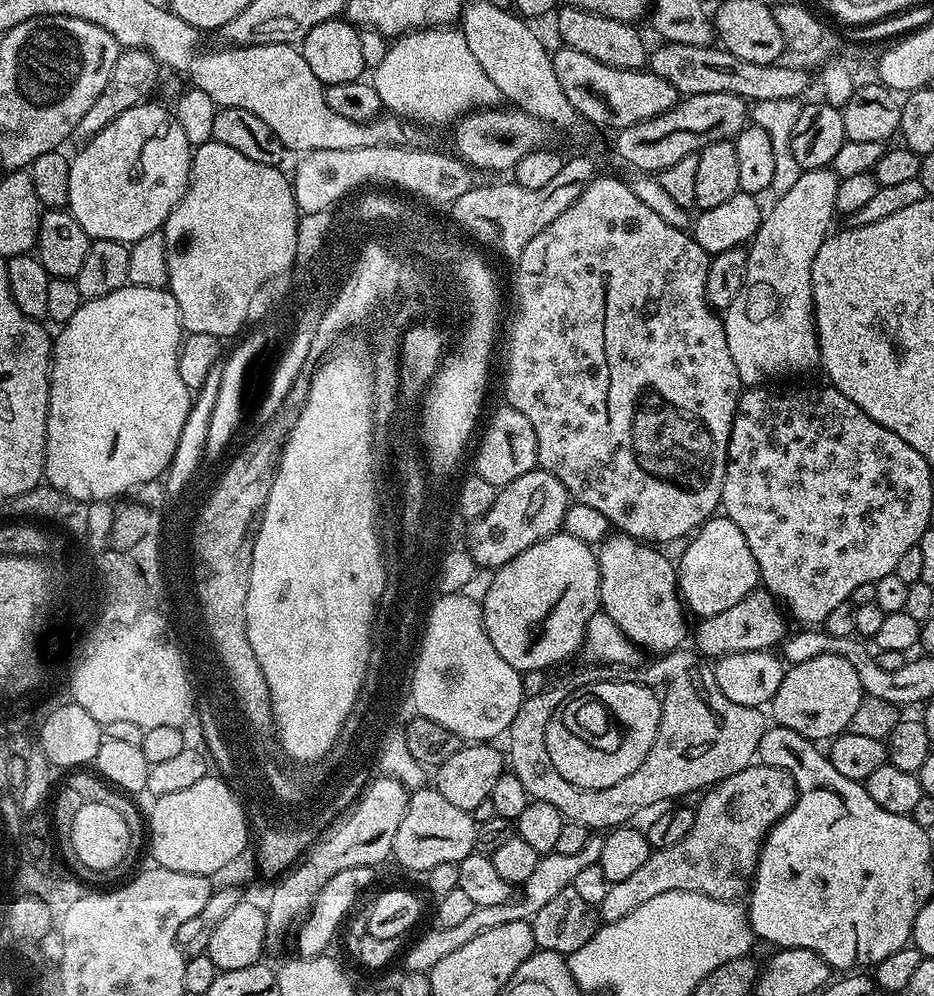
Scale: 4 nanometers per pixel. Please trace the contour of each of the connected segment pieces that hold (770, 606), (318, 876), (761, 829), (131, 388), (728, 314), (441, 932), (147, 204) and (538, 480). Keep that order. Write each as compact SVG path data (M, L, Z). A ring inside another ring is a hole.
M760 586L755 592L746 594L742 602L722 610L722 614L703 617L697 623L700 625L697 628L695 625L694 628L694 636L696 632L694 648L705 658L719 658L728 655L729 652L772 650L783 641L785 636L789 635L790 627L788 628L787 623L789 624L789 621L786 619L786 612L780 601L770 595L767 588Z
M377 775L360 793L354 807L344 817L349 816L342 822L340 820L295 868L275 881L273 902L267 910L269 945L278 943L287 934L288 927L290 932L293 925L316 901L322 886L326 886L326 882L334 878L334 874L339 874L341 870L350 870L354 866L372 868L392 856L394 834L398 834L398 825L406 814L409 795L410 792L394 777Z
M753 762L730 774L730 778L713 784L700 798L700 804L695 805L694 827L682 842L655 849L637 872L629 874L622 882L608 885L606 898L602 898L598 906L603 923L618 922L618 918L626 918L626 914L650 902L650 898L667 892L693 892L706 894L706 898L733 902L749 895L756 879L760 847L770 829L796 801L794 778L784 768Z
M129 284L127 288L119 288L114 290L114 294L106 294L106 298L94 298L93 300L85 300L81 304L78 314L74 314L74 318L70 318L59 329L60 332L55 333L54 343L52 345L52 363L50 365L50 375L48 377L48 417L46 418L46 446L44 447L44 475L43 479L47 481L51 487L62 490L66 494L70 494L70 498L81 502L93 502L92 500L108 500L111 496L123 497L123 492L127 488L132 488L135 484L148 484L151 480L158 481L165 475L171 466L174 458L175 447L178 446L178 440L182 435L182 428L186 424L187 416L191 412L194 394L190 389L182 383L182 374L178 374L178 354L180 353L180 345L182 343L182 325L180 323L180 311L178 310L178 302L174 302L171 292L167 288L143 288L142 286L134 286Z
M831 167L801 171L798 182L794 182L786 194L776 196L776 205L763 213L760 228L747 245L748 265L744 285L742 290L738 290L738 298L730 302L722 316L726 346L730 346L730 358L734 358L734 366L738 366L741 385L760 386L771 376L796 376L820 364L816 317L812 314L812 263L818 254L818 246L822 246L824 237L833 227L832 216L837 215L836 199L840 182L840 177Z
M592 834L589 835L586 846L578 850L578 854L558 854L554 851L541 855L537 868L530 874L530 878L526 878L526 882L519 889L520 897L518 897L518 892L515 898L506 902L498 902L494 906L476 907L474 914L470 914L459 926L446 926L445 928L432 926L432 929L412 949L409 947L403 953L402 959L404 958L405 964L403 967L410 972L431 973L432 968L438 966L442 958L446 958L446 954L454 954L454 950L466 946L466 942L472 941L473 938L478 938L478 934L486 930L494 930L494 926L506 926L506 922L532 921L538 914L538 910L542 910L542 906L550 902L550 898L562 894L562 890L572 886L574 878L578 878L581 870L586 870L586 866L600 862L603 841L603 835Z
M145 102L126 110L126 114L118 114L106 130L87 141L76 157L71 157L67 211L92 240L113 240L131 246L138 238L161 231L188 188L194 146L186 134L182 134L175 115L162 105L152 103Z
M537 466L497 491L490 510L467 529L466 551L477 568L498 569L510 562L510 558L518 558L518 554L534 546L534 542L542 542L547 536L561 531L569 503L566 486Z

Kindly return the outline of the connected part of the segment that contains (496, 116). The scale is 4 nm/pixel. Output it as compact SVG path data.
M513 106L473 110L455 121L455 128L455 155L473 169L485 168L488 172L511 173L523 156L530 154L534 148L545 147L546 144L545 123Z

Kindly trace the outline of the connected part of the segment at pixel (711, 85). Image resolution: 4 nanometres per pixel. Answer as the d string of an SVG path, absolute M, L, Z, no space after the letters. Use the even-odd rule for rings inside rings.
M667 42L659 45L661 48L652 48L646 61L647 67L658 78L666 78L674 86L681 96L693 96L694 94L722 94L729 92L749 102L765 100L766 98L794 98L800 100L803 92L808 88L808 72L804 68L791 68L785 62L774 64L755 64L754 62L742 62L742 58L734 58L734 54L724 51L720 46L686 46L685 44L670 44Z

